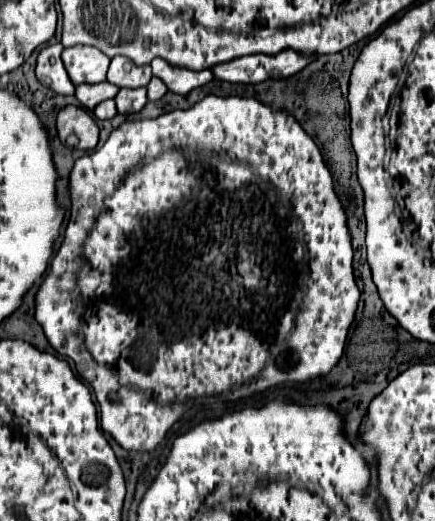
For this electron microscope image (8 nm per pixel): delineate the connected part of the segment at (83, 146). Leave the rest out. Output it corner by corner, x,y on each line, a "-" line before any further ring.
67,105
59,111
57,131
61,143
77,147
81,151
95,149
99,141
99,127
95,119
85,109
75,105

